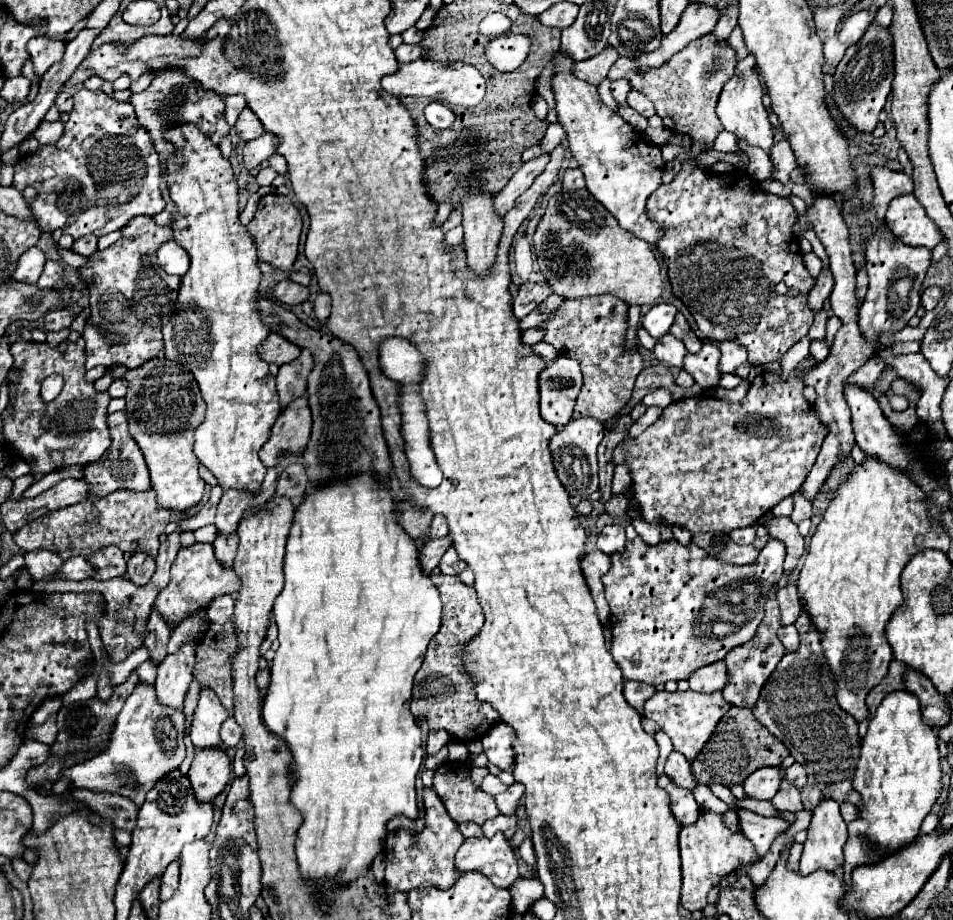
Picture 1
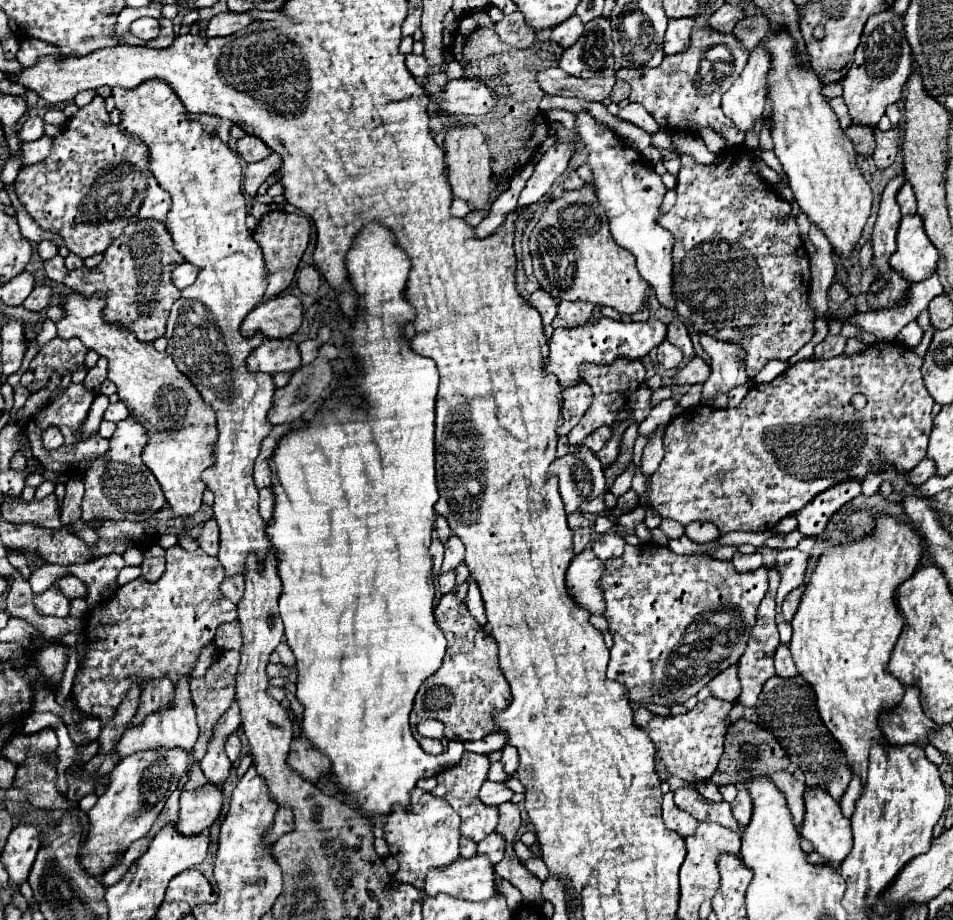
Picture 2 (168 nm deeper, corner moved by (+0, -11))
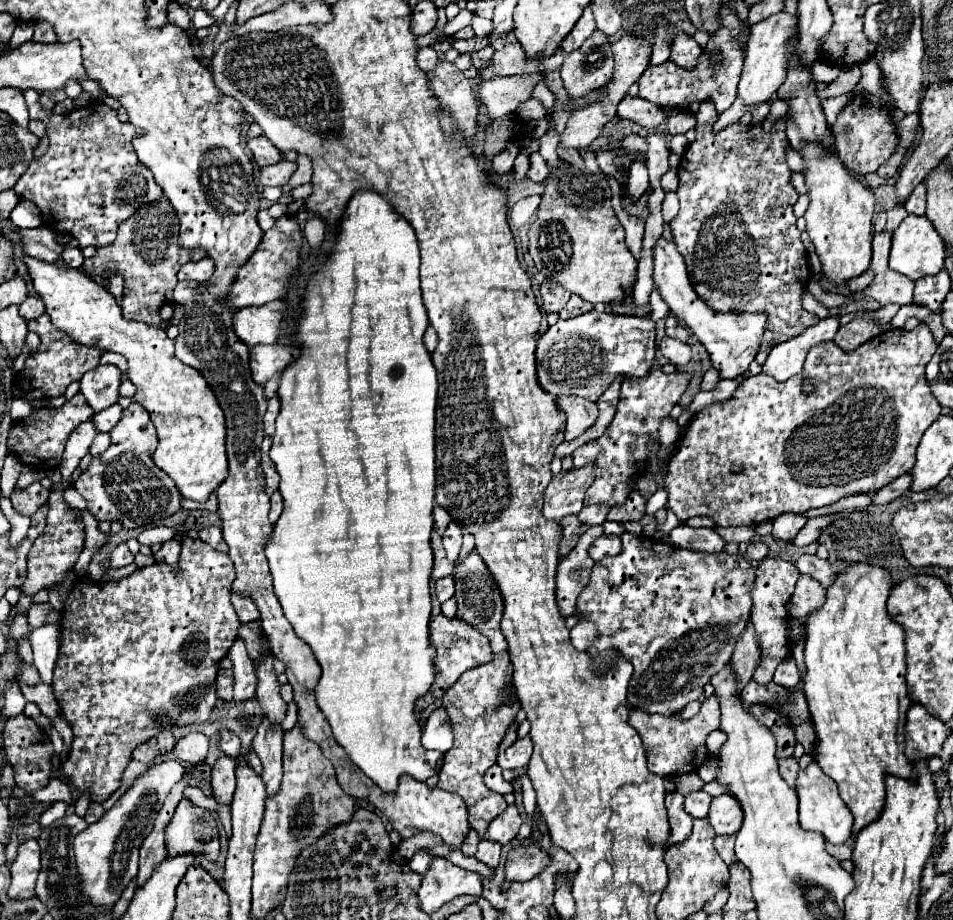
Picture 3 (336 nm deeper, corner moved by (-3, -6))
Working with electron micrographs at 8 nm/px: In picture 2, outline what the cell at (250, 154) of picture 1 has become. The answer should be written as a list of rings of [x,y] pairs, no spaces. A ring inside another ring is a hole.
[[[272,152],[268,158],[264,158],[264,160],[260,160],[260,162],[248,164],[246,174],[244,174],[244,190],[246,190],[250,196],[256,196],[258,186],[260,186],[270,174],[274,174],[278,168],[280,168],[280,156],[278,156],[276,152]]]

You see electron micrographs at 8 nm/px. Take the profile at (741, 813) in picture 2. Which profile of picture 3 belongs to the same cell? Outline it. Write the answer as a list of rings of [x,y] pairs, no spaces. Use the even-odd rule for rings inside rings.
[[[729,793],[715,797],[711,801],[707,821],[717,835],[737,833],[737,827],[741,827],[741,807],[737,799],[733,799]]]

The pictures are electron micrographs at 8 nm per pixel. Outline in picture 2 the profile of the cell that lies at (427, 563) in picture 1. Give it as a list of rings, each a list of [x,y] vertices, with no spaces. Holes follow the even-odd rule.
[[[452,536],[446,544],[446,554],[444,554],[444,562],[442,562],[442,568],[440,572],[448,572],[448,570],[454,570],[462,560],[464,560],[464,544],[462,540],[458,540],[456,536]]]

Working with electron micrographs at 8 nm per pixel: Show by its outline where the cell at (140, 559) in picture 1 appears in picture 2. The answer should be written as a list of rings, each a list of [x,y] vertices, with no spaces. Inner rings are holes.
[[[146,558],[140,564],[142,578],[148,582],[156,582],[164,574],[164,558]]]

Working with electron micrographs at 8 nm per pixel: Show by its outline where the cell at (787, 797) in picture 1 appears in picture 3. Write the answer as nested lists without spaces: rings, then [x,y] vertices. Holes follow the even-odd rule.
[[[795,757],[779,759],[779,773],[781,773],[781,777],[783,777],[791,787],[795,787],[797,771],[799,771],[799,763],[797,763],[797,759],[795,759]]]

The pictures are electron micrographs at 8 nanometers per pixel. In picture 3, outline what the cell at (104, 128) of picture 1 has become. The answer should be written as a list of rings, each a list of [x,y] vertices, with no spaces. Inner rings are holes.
[[[25,91],[23,95],[27,101],[31,119],[39,119],[47,127],[49,149],[43,157],[33,159],[25,175],[21,175],[21,179],[15,185],[17,197],[35,203],[43,215],[43,225],[53,227],[53,231],[57,233],[69,233],[81,243],[81,249],[89,245],[101,247],[101,245],[113,243],[121,221],[125,221],[133,211],[137,211],[141,203],[153,203],[153,199],[161,199],[163,195],[151,171],[137,159],[133,151],[131,141],[135,135],[139,135],[139,129],[135,129],[129,123],[121,123],[117,119],[117,111],[109,109],[101,101],[93,101],[87,107],[73,109],[67,115],[57,115],[41,107],[39,95],[35,91]]]

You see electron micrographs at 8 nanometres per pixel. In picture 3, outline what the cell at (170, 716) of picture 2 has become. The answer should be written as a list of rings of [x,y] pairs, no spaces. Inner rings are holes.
[[[189,733],[175,743],[173,751],[167,753],[165,759],[179,759],[181,763],[197,769],[207,759],[207,747],[209,747],[209,739],[205,735]]]

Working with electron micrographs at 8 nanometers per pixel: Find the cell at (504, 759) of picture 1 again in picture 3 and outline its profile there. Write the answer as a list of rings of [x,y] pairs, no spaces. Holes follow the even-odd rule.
[[[521,737],[517,739],[507,751],[499,753],[497,757],[497,765],[501,769],[519,769],[519,767],[525,767],[529,763],[529,757],[531,757],[531,739],[529,737]]]

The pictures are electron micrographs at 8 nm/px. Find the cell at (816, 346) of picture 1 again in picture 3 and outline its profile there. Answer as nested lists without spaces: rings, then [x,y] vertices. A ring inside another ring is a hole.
[[[861,317],[861,319],[853,319],[845,327],[841,327],[835,335],[835,343],[843,351],[855,351],[859,345],[867,343],[869,339],[873,339],[881,333],[883,333],[883,329],[881,329],[879,321],[875,321],[873,317]]]

